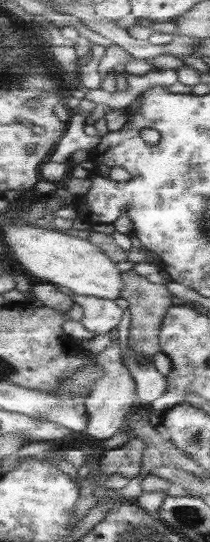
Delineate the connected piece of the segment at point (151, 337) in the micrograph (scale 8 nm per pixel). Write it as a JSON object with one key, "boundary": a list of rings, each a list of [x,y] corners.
{"boundary":[[[133,269],[122,273],[124,278],[124,292],[122,298],[129,302],[130,326],[128,347],[137,354],[145,354],[152,361],[153,356],[161,353],[160,330],[167,311],[173,306],[173,294],[164,284],[149,282],[145,276],[140,276]]]}

